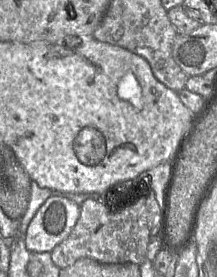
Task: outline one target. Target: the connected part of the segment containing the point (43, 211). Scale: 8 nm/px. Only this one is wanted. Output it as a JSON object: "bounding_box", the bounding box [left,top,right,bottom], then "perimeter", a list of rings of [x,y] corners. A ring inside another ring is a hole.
{"bounding_box":[24,196,80,252],"perimeter":[[[50,196],[37,210],[24,236],[31,252],[51,252],[65,240],[80,215],[80,206],[67,198]]]}

